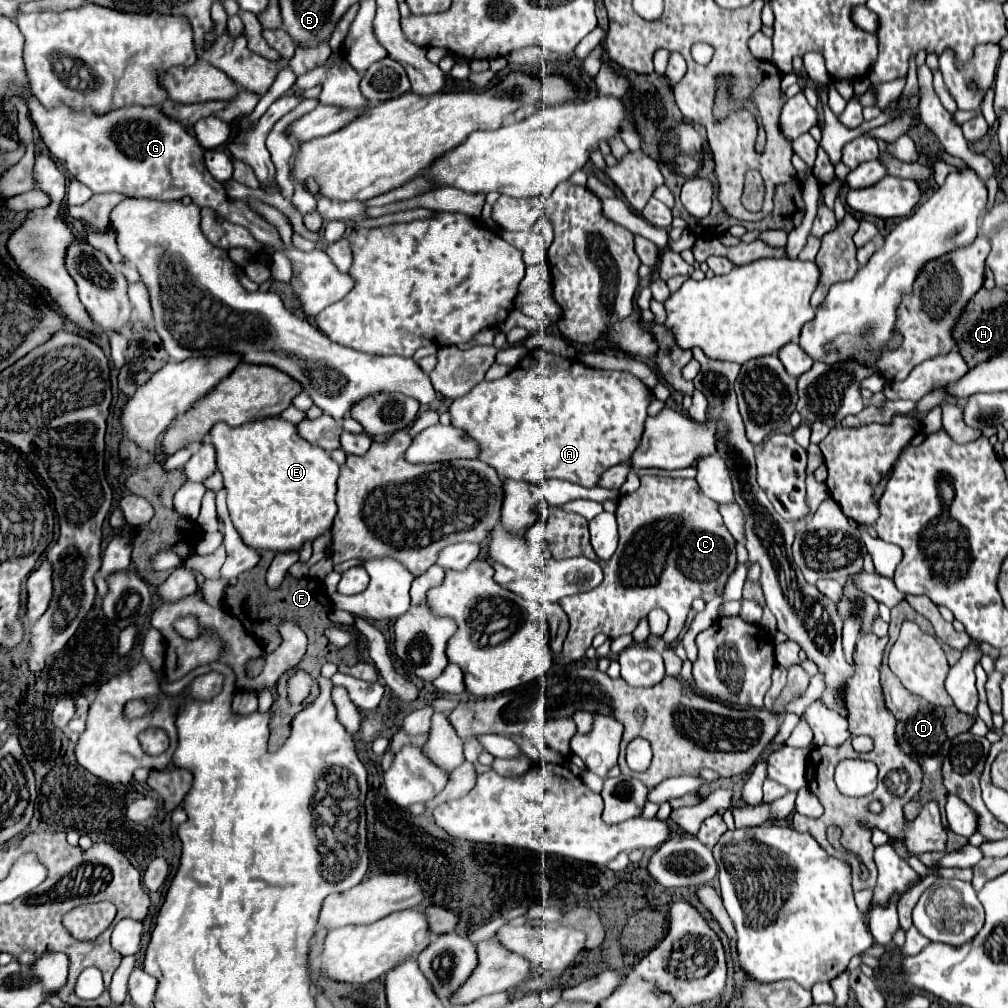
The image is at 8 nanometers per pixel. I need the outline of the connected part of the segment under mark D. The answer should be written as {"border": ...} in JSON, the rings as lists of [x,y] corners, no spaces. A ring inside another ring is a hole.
{"border":[[[887,662],[881,666],[881,686],[883,686],[883,694],[885,694],[885,704],[887,708],[893,712],[893,716],[897,718],[897,726],[895,726],[895,734],[897,734],[897,740],[899,740],[899,746],[903,748],[903,752],[907,756],[911,756],[923,770],[923,788],[919,792],[919,796],[913,798],[913,802],[908,802],[905,806],[905,818],[907,820],[913,820],[919,814],[919,806],[923,806],[925,802],[929,800],[935,800],[937,802],[941,819],[945,829],[948,832],[948,840],[946,849],[943,852],[935,852],[935,854],[923,854],[921,856],[921,862],[927,864],[929,868],[931,866],[937,866],[939,860],[949,854],[949,852],[955,852],[955,850],[961,850],[963,846],[967,846],[967,838],[954,834],[948,827],[945,814],[945,805],[947,802],[947,788],[943,786],[943,776],[941,776],[941,766],[943,766],[943,760],[945,760],[945,754],[947,754],[947,746],[951,744],[951,740],[961,734],[961,732],[969,732],[969,728],[973,726],[975,722],[975,716],[969,716],[969,714],[963,714],[959,712],[955,706],[947,706],[947,708],[939,708],[939,706],[933,706],[929,704],[927,700],[907,692],[907,688],[903,688],[903,684],[899,682],[899,678],[891,672],[891,668],[887,666]]]}

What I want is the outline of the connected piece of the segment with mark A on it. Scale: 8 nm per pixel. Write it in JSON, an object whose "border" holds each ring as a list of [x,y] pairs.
{"border":[[[539,348],[535,352],[529,352],[505,378],[499,378],[499,380],[493,380],[493,382],[483,380],[469,394],[453,400],[449,412],[451,412],[451,424],[465,430],[473,440],[479,442],[479,446],[481,446],[479,460],[485,460],[489,466],[493,466],[499,472],[499,476],[505,476],[505,478],[511,478],[511,480],[525,480],[525,482],[533,482],[533,484],[539,484],[541,480],[549,480],[549,478],[559,478],[559,480],[567,480],[567,482],[573,482],[573,484],[581,484],[585,488],[595,488],[605,470],[609,470],[615,464],[621,464],[621,462],[629,460],[631,454],[637,450],[639,440],[641,440],[643,430],[645,430],[649,402],[651,402],[649,400],[649,388],[637,376],[633,376],[631,372],[595,370],[595,368],[583,366],[579,360],[559,358],[559,356],[549,354],[545,348]]]}

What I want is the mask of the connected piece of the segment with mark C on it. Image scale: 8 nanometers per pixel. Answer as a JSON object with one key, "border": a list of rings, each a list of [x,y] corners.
{"border":[[[641,476],[641,486],[639,486],[639,490],[635,490],[635,492],[631,492],[631,494],[620,496],[618,501],[617,524],[619,524],[619,548],[617,548],[617,552],[613,554],[613,558],[609,560],[609,568],[607,568],[607,562],[601,560],[601,568],[603,568],[603,574],[605,574],[603,584],[599,584],[593,592],[583,592],[583,594],[575,594],[575,596],[569,596],[569,598],[559,600],[561,608],[565,610],[565,614],[569,616],[569,622],[571,622],[571,630],[569,630],[569,634],[567,634],[567,640],[565,640],[565,644],[563,644],[563,650],[553,656],[553,662],[559,664],[559,666],[565,666],[565,664],[573,664],[573,662],[583,660],[585,650],[591,646],[591,640],[593,640],[599,632],[607,634],[611,640],[617,638],[617,636],[621,636],[621,634],[631,634],[631,632],[635,630],[637,622],[639,622],[641,618],[645,618],[653,608],[663,608],[663,610],[669,614],[669,628],[667,628],[667,632],[663,634],[663,640],[665,640],[667,644],[675,642],[677,636],[681,634],[681,630],[683,630],[685,626],[687,612],[689,612],[689,608],[691,608],[691,602],[693,602],[695,598],[713,600],[715,596],[719,596],[719,594],[723,592],[723,588],[725,588],[725,582],[729,580],[729,576],[731,576],[733,570],[735,570],[735,556],[737,556],[737,554],[735,554],[735,540],[733,540],[733,536],[729,534],[729,530],[725,528],[717,504],[715,504],[711,498],[703,496],[703,492],[701,492],[697,480],[693,480],[693,478],[667,478],[667,476]]]}

